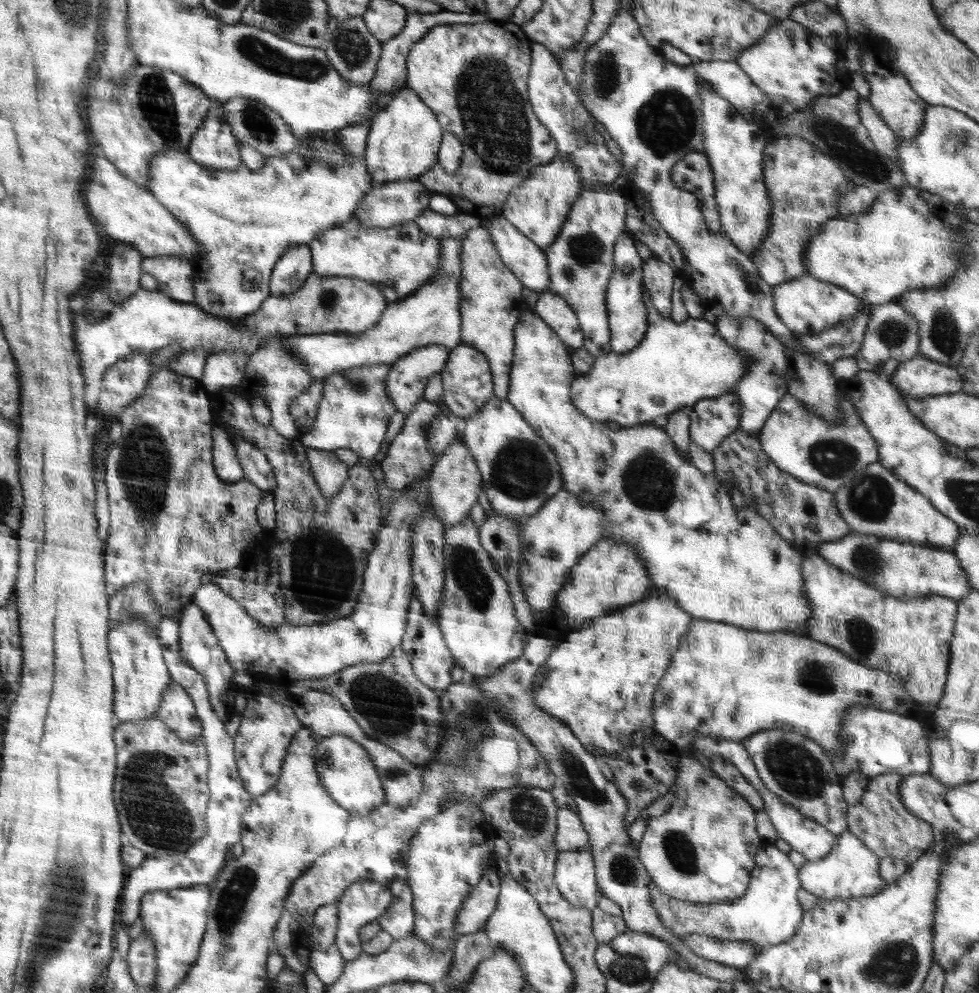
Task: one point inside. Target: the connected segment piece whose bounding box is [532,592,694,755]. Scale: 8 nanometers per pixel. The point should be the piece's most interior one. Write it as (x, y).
(601, 681)

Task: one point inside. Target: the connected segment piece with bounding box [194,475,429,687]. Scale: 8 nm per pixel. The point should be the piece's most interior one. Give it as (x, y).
(375, 628)

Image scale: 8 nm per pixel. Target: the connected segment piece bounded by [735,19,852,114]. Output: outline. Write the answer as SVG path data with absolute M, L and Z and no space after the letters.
M783 19L774 23L761 39L755 46L742 51L735 61L751 78L751 81L766 93L773 104L773 108L790 114L805 108L815 96L834 96L844 89L850 88L850 73L852 70L846 67L843 57L827 48L820 41L820 37L808 30L807 26L790 19Z

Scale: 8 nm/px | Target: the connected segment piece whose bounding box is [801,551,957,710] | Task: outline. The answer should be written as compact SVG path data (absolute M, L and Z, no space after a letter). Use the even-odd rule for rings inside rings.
M815 551L804 554L801 573L811 606L805 631L801 634L837 648L862 666L879 668L898 675L906 692L916 703L922 704L924 710L936 710L940 699L945 695L950 660L949 646L955 629L957 601L932 594L915 598L890 596L841 571Z

